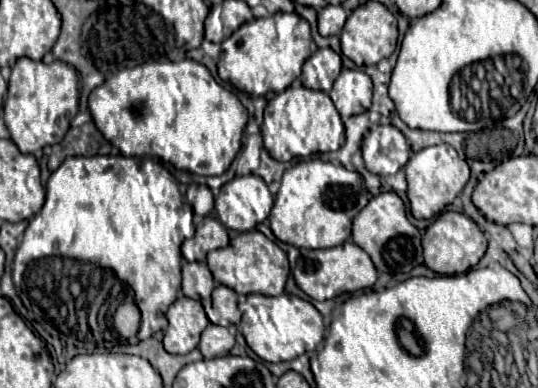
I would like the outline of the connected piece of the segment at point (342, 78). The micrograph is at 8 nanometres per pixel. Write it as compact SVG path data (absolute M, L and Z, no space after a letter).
M341 70L329 96L339 110L341 118L347 120L353 114L363 114L371 106L371 78L363 70Z

